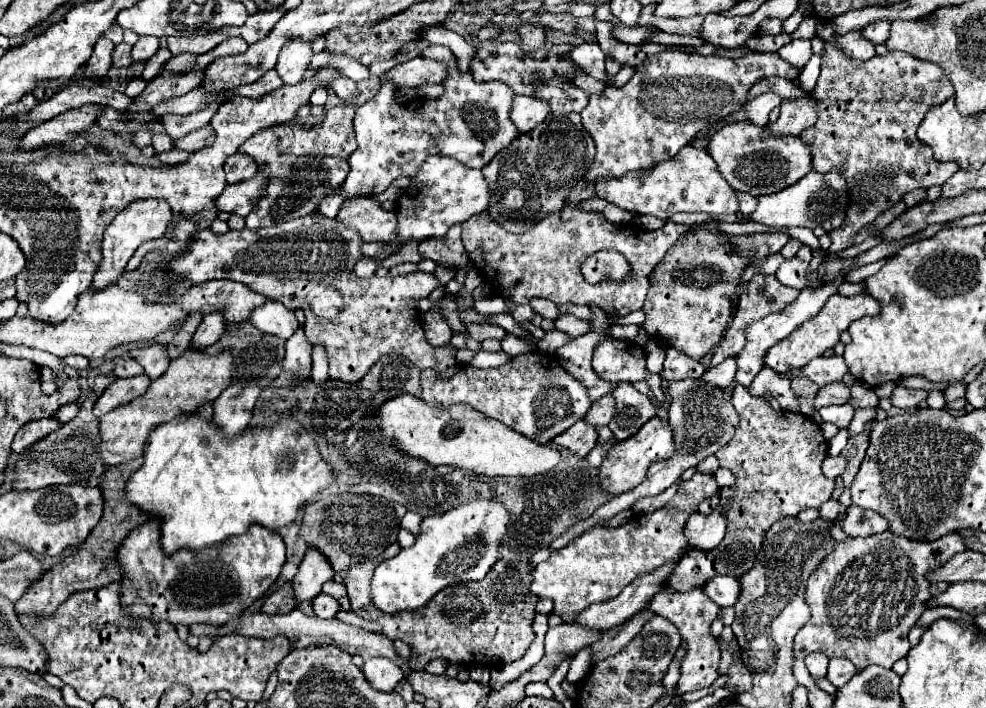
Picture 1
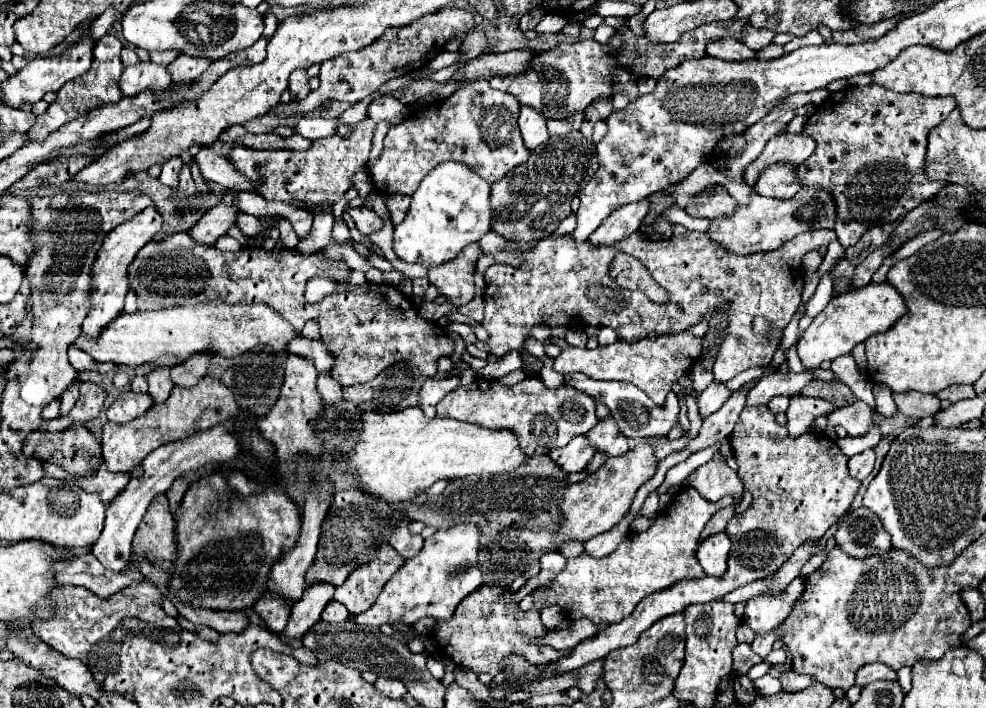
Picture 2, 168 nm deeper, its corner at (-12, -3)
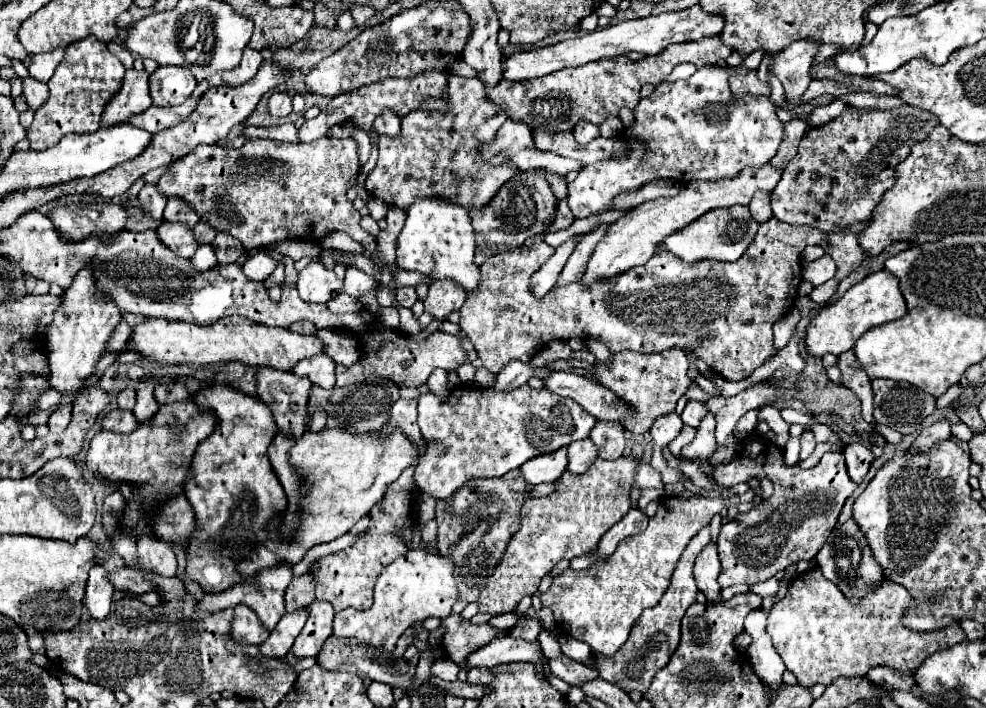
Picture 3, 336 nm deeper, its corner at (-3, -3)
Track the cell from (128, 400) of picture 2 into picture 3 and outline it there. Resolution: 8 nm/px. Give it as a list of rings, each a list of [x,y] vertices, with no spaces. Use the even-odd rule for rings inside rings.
[[[112,410],[110,414],[104,416],[102,420],[102,428],[110,430],[110,432],[118,432],[118,434],[130,434],[138,428],[138,420],[134,418],[134,414],[130,410]]]

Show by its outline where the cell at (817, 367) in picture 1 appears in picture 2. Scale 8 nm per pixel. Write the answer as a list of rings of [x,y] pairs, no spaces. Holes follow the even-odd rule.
[[[773,372],[763,376],[747,394],[747,404],[767,404],[773,396],[793,396],[797,392],[801,392],[801,388],[814,380],[813,372],[801,372],[801,374],[793,374],[793,372]]]

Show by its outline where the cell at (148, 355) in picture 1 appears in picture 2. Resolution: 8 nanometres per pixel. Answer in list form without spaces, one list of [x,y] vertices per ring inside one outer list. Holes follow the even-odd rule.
[[[157,368],[153,372],[147,374],[147,382],[149,382],[149,394],[155,402],[165,402],[173,390],[173,382],[171,382],[171,374],[169,368]]]

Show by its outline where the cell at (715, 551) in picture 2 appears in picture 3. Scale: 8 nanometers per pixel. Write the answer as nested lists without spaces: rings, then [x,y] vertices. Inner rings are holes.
[[[708,544],[696,558],[694,564],[694,580],[698,590],[706,596],[708,604],[718,604],[720,602],[720,584],[718,584],[718,574],[720,574],[720,560],[718,560],[718,550],[716,544]]]

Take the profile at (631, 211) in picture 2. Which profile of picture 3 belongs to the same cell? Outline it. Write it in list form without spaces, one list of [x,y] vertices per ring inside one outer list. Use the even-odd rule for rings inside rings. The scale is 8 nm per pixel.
[[[606,224],[600,226],[598,230],[586,234],[586,236],[576,244],[576,248],[574,248],[572,256],[568,258],[568,262],[566,262],[564,270],[562,270],[562,274],[558,276],[556,286],[566,286],[566,284],[570,284],[570,282],[576,282],[576,280],[582,278],[582,272],[586,270],[586,262],[588,262],[592,250],[594,250],[596,242],[600,242],[602,236],[606,234],[606,228],[608,228]]]

